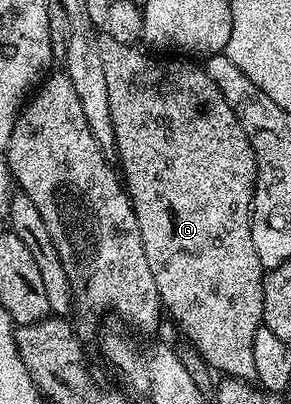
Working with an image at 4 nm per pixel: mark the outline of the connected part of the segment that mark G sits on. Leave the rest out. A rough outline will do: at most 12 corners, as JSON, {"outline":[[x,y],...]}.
{"outline":[[101,39],[165,313],[255,381],[256,155],[199,63]]}

